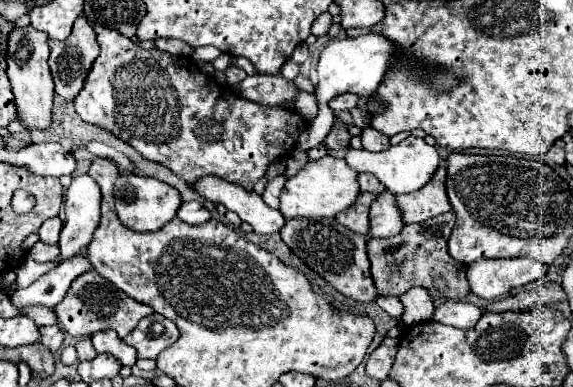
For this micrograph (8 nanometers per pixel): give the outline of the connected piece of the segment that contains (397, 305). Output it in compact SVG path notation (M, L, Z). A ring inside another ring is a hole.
M379 296L377 298L377 302L375 302L377 306L381 306L387 314L391 314L397 322L401 322L401 314L403 314L403 304L399 302L399 298L385 298L385 296Z

